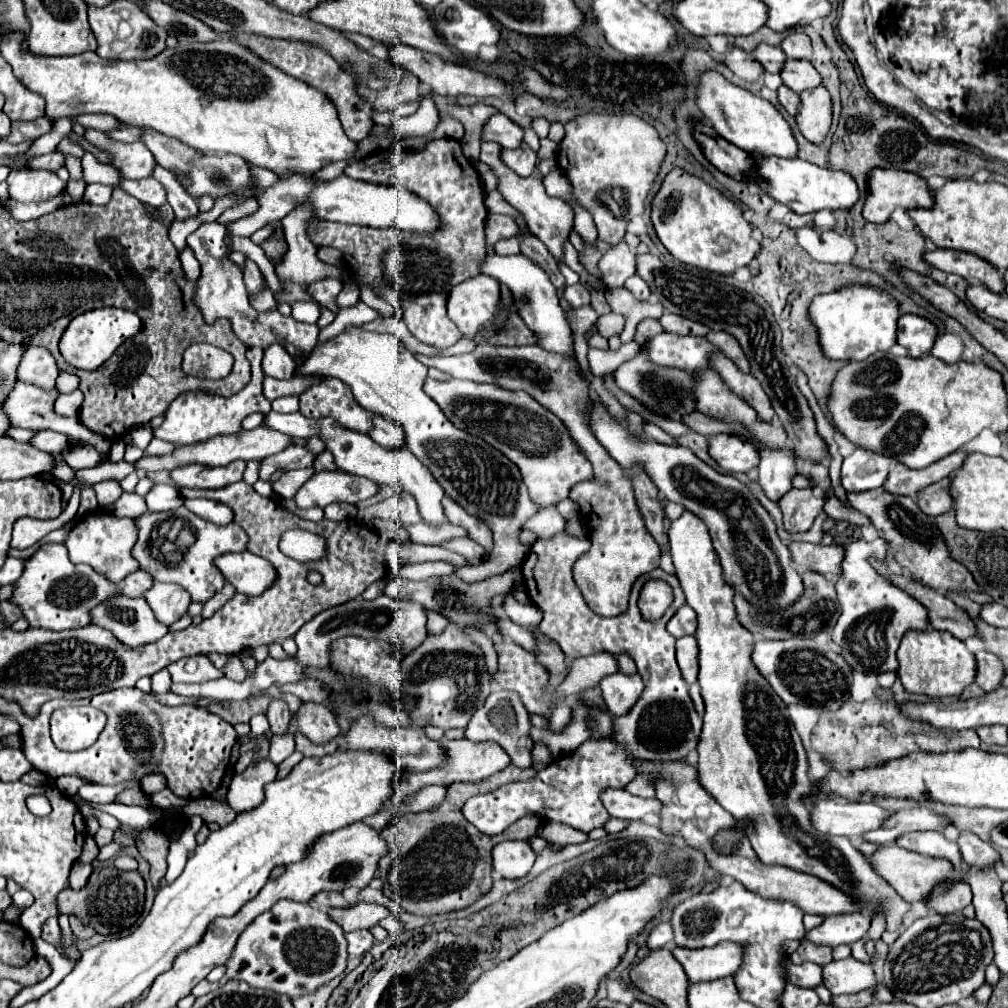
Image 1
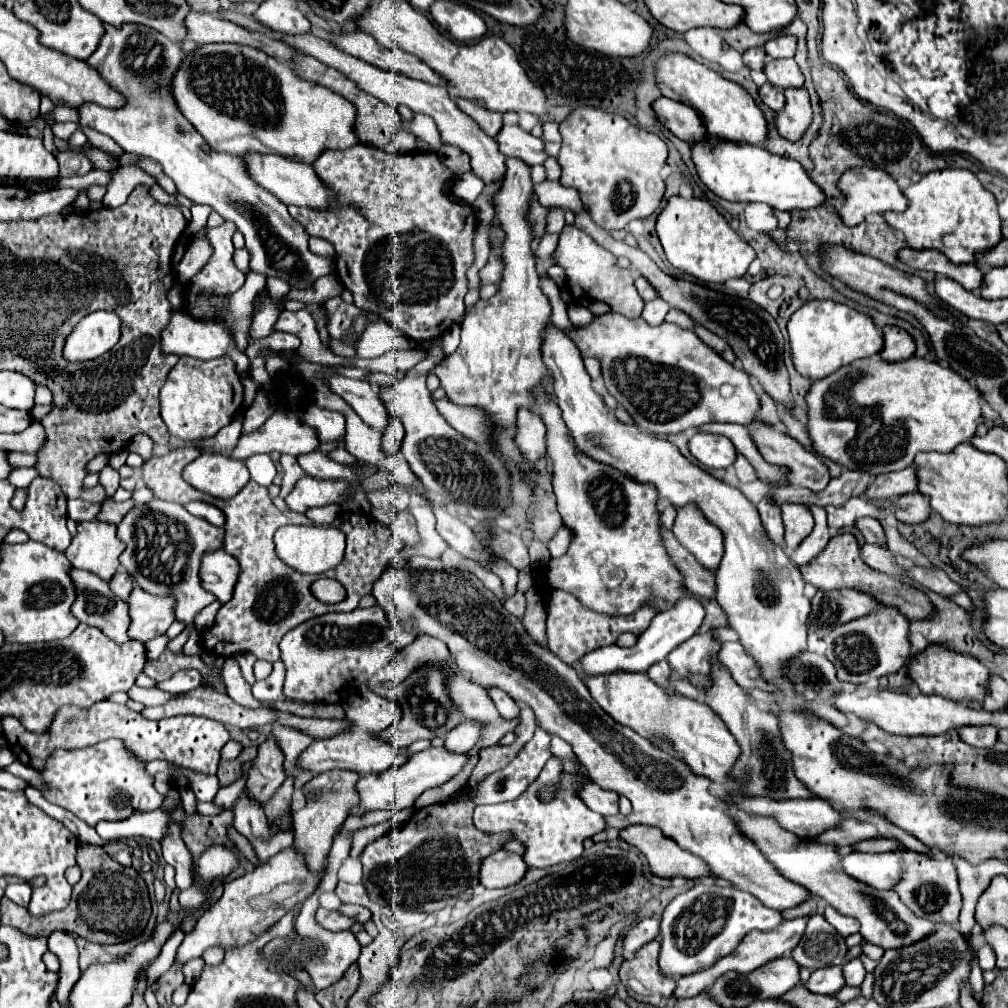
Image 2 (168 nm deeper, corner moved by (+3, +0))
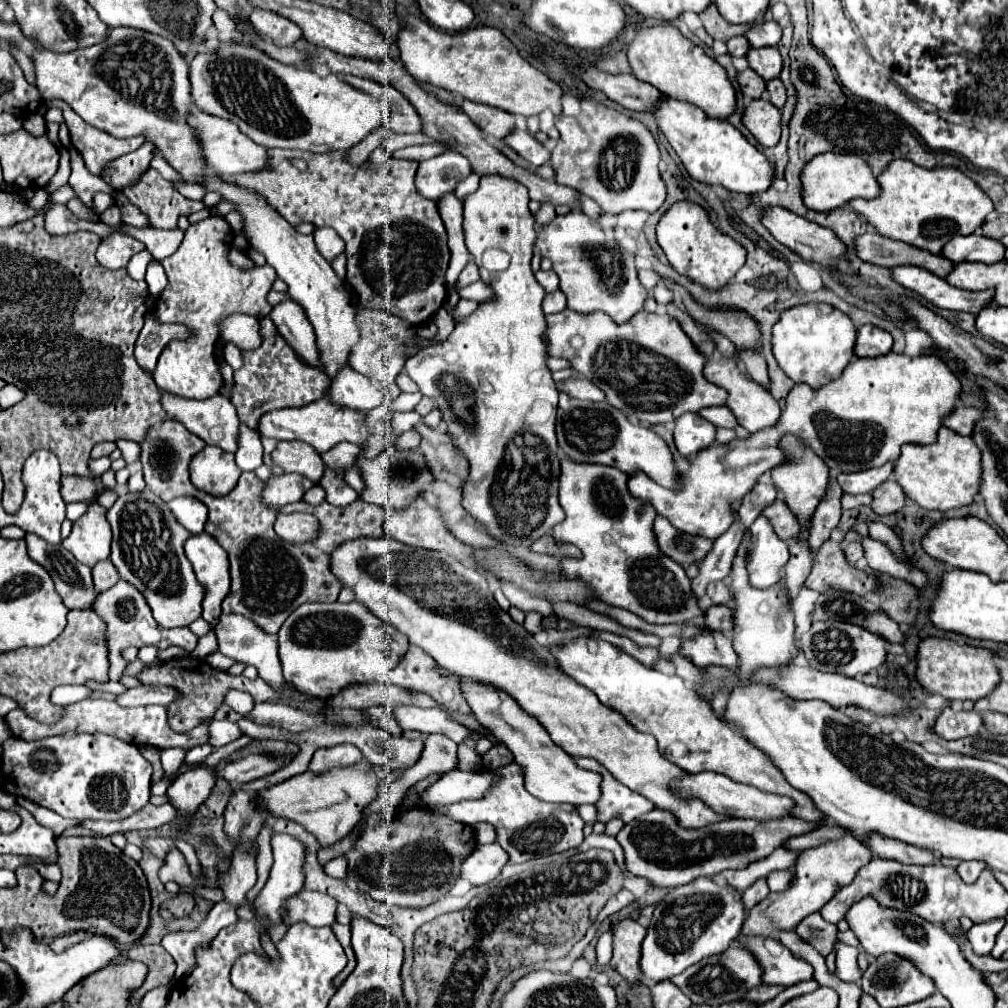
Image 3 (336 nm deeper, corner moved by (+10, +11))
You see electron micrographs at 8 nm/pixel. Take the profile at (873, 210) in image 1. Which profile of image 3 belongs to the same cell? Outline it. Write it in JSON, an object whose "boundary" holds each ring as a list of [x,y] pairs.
{"boundary":[[[822,153],[814,157],[802,171],[802,185],[806,207],[814,211],[832,211],[850,203],[856,197],[874,199],[882,193],[880,183],[872,173],[870,165],[860,155],[854,153]]]}

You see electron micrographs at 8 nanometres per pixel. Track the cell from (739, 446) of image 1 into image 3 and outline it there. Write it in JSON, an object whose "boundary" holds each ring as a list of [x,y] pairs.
{"boundary":[[[686,413],[678,417],[674,427],[674,441],[682,455],[690,457],[714,443],[716,427],[700,415]]]}

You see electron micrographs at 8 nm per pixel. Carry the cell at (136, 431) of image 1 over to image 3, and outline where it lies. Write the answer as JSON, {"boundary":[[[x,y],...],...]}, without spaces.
{"boundary":[[[100,457],[100,459],[90,459],[90,469],[96,477],[100,477],[106,469],[110,469],[110,457]]]}

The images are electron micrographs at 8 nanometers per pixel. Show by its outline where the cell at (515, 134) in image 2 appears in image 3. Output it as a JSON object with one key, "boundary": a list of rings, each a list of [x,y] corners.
{"boundary":[[[514,129],[502,139],[502,143],[512,147],[520,157],[524,157],[534,167],[540,167],[550,159],[550,151],[536,137],[532,137],[528,131]]]}

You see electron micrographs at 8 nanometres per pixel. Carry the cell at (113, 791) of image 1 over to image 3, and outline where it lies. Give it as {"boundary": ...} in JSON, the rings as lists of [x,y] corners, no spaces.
{"boundary":[[[198,745],[198,747],[190,749],[190,751],[186,751],[182,767],[194,767],[196,763],[202,763],[210,753],[212,753],[212,745]]]}

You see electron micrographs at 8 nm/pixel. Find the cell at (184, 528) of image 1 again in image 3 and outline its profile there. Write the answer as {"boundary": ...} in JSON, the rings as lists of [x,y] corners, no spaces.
{"boundary":[[[150,489],[126,493],[108,509],[108,523],[114,533],[110,561],[116,565],[120,577],[146,597],[158,625],[174,629],[196,621],[202,615],[204,589],[184,555],[184,543],[192,533],[178,523],[170,507]]]}

